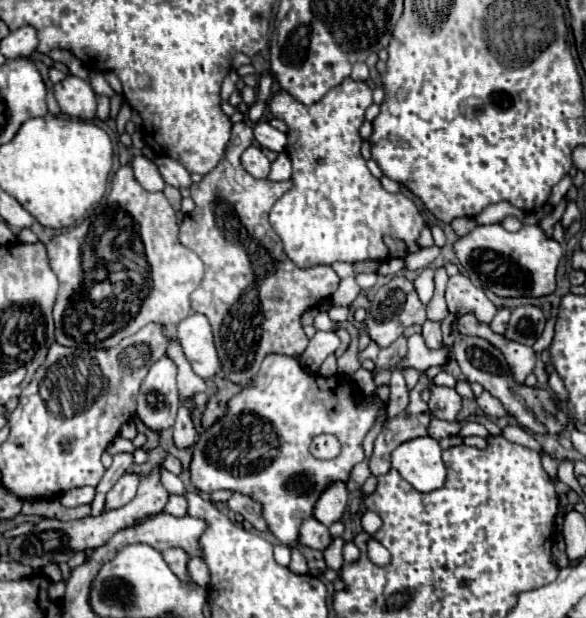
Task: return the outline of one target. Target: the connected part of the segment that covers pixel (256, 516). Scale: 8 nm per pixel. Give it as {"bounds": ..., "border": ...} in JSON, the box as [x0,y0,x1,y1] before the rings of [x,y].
{"bounds":[228,494,268,532],"border":[[[234,494],[230,500],[228,500],[228,508],[234,510],[234,512],[240,512],[244,516],[244,520],[252,522],[252,526],[256,530],[262,530],[262,532],[268,532],[268,524],[260,512],[260,504],[256,504],[256,500],[252,500],[250,496],[244,496],[244,494]]]}

